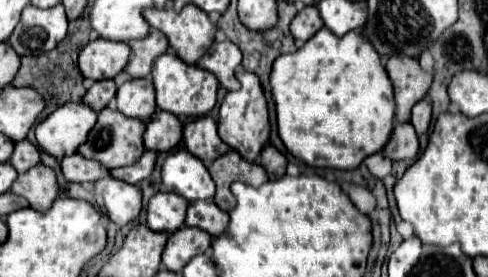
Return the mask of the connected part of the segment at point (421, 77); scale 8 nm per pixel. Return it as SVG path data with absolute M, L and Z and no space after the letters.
M392 57L386 63L388 77L394 87L396 121L410 121L414 103L424 99L430 87L430 75L412 57Z

